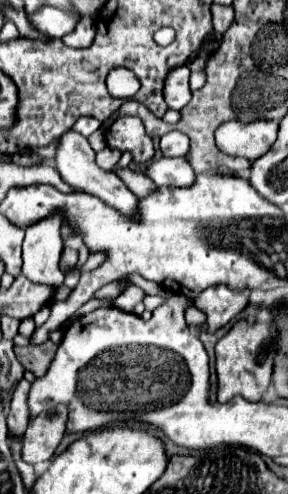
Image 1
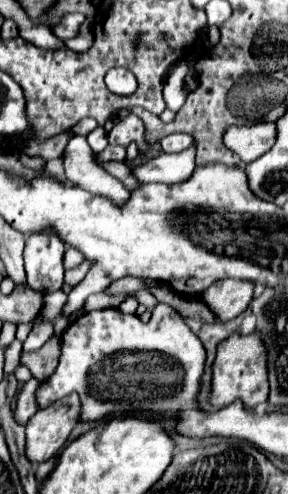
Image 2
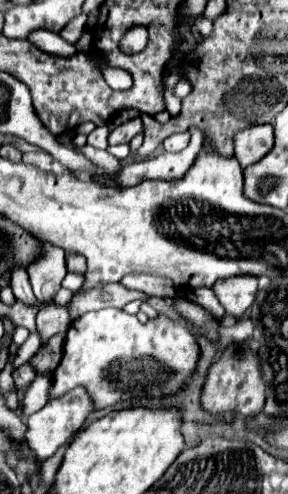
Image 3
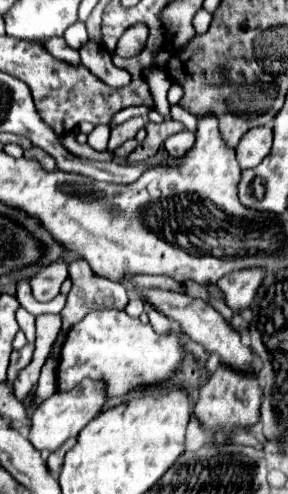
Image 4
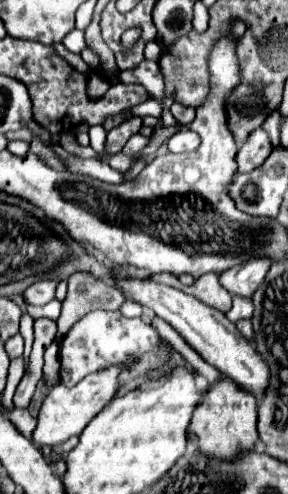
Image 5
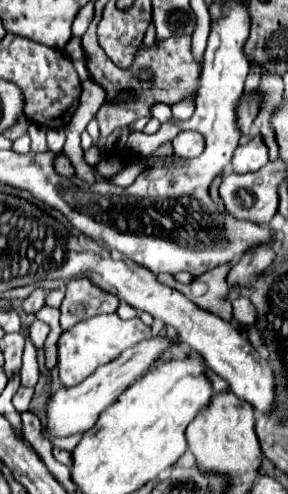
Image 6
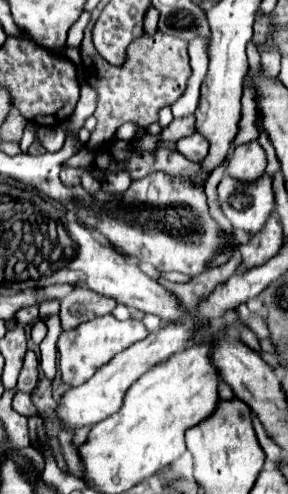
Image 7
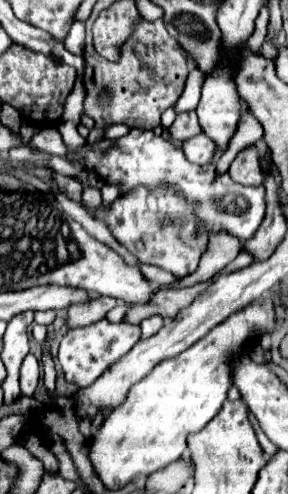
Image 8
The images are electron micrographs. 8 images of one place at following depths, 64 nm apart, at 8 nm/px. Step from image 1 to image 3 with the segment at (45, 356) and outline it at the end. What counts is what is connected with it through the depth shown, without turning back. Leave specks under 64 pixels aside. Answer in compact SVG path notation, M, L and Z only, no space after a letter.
M56 334L52 336L42 348L40 352L28 362L36 374L46 374L46 372L54 372L60 364L60 358L62 358L62 342L64 342L64 336L62 334Z

